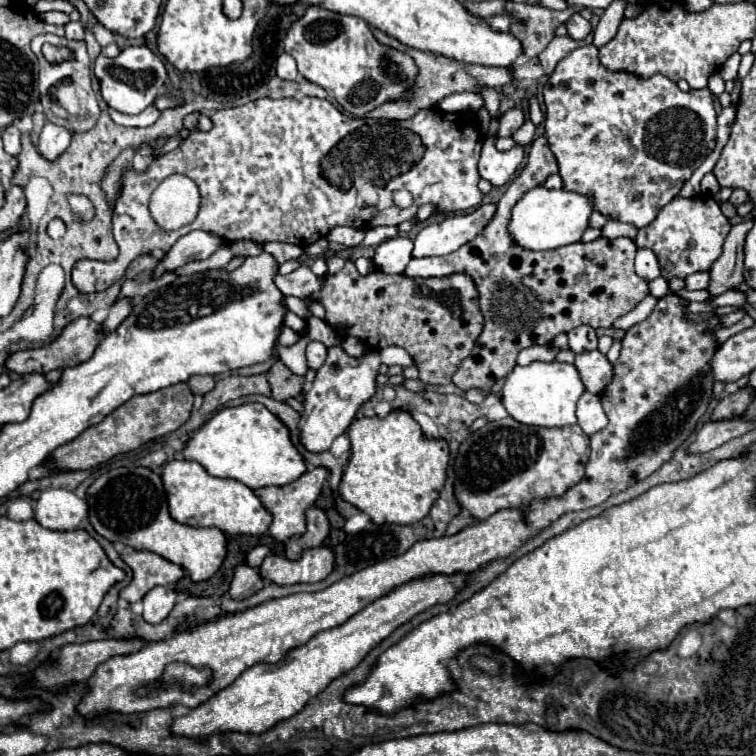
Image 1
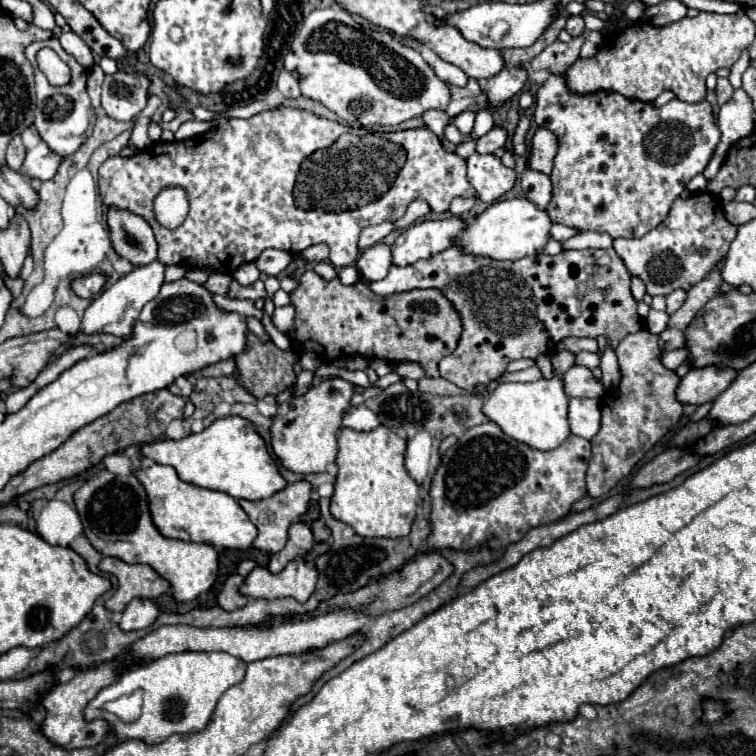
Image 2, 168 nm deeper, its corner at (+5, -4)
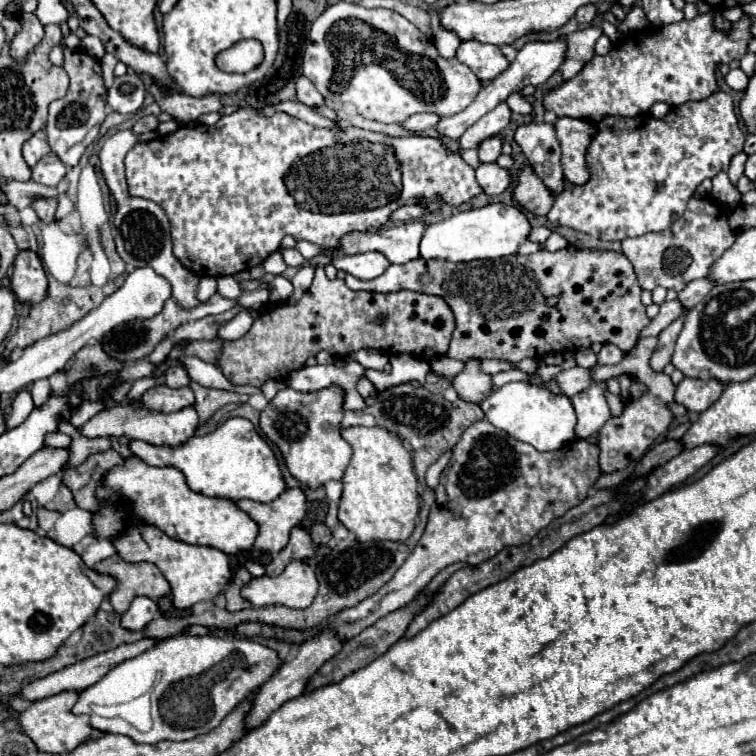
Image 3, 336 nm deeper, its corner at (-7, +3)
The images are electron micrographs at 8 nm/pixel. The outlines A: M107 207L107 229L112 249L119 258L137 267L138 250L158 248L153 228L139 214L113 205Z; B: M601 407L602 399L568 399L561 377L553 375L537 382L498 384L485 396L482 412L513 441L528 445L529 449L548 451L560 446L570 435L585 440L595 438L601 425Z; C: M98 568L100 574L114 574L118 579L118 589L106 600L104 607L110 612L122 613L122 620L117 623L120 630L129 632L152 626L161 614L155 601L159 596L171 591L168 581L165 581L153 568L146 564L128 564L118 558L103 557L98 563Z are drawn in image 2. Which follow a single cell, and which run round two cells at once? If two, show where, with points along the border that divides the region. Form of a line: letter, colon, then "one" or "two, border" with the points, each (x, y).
A: one
B: two, border (569, 399), (566, 416), (568, 429), (571, 434)
C: two, border (154, 601), (143, 597), (134, 597), (122, 612)

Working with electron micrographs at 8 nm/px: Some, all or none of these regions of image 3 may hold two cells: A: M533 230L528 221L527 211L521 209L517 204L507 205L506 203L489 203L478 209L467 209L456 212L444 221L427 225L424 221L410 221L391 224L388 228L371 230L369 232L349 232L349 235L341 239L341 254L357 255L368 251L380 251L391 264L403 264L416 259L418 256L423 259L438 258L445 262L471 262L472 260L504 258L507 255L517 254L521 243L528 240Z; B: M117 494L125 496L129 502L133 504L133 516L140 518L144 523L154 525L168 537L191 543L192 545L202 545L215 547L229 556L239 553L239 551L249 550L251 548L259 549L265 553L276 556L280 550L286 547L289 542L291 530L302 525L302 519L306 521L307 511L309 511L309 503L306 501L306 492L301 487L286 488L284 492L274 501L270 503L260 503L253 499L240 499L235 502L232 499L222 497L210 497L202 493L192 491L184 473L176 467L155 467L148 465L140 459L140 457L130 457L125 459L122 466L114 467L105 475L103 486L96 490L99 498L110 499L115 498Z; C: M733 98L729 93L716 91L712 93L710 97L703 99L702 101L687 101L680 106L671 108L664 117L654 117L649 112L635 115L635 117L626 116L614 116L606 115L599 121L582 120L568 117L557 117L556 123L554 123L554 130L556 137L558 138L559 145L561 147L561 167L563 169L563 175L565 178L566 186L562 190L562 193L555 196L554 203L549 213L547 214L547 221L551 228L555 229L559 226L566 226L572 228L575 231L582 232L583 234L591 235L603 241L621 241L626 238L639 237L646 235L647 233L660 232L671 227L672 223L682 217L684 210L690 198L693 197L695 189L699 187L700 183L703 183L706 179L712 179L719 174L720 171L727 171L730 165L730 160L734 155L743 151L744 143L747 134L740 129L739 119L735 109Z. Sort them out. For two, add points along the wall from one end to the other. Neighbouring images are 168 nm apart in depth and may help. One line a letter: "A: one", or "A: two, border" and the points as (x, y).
A: two, border (428, 225), (420, 237), (419, 255)
B: two, border (236, 502), (256, 524), (257, 531), (255, 540), (252, 543), (253, 547)
C: two, border (592, 121), (590, 123), (594, 133), (584, 153), (588, 177), (583, 183), (566, 183)

